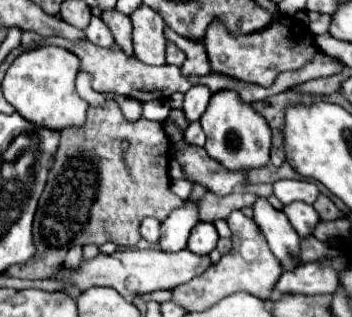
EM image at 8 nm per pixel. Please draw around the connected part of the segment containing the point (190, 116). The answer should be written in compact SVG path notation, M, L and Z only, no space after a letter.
M195 86L191 88L187 94L185 94L185 102L183 102L183 114L185 114L185 120L189 124L201 120L203 112L207 110L207 104L209 104L209 98L211 98L211 92L207 86Z

